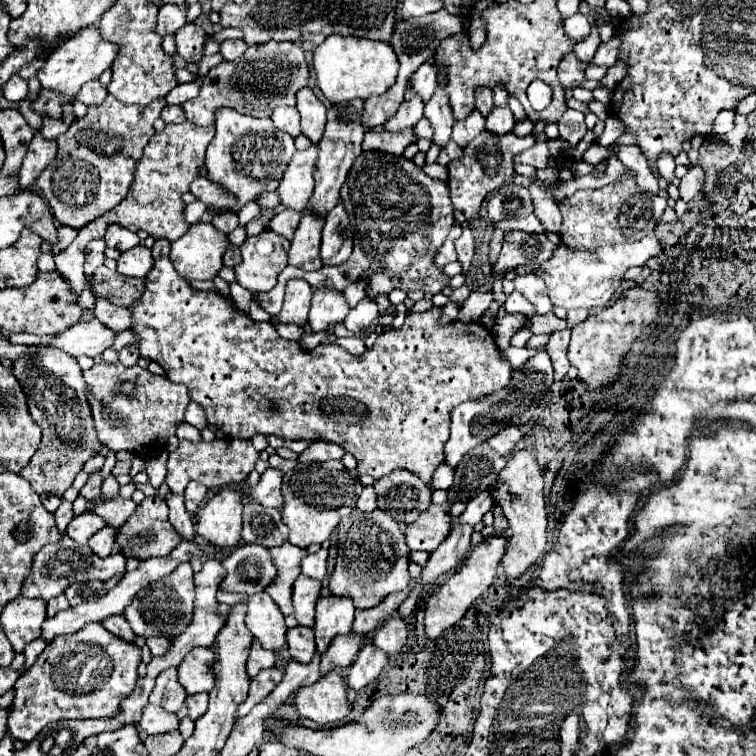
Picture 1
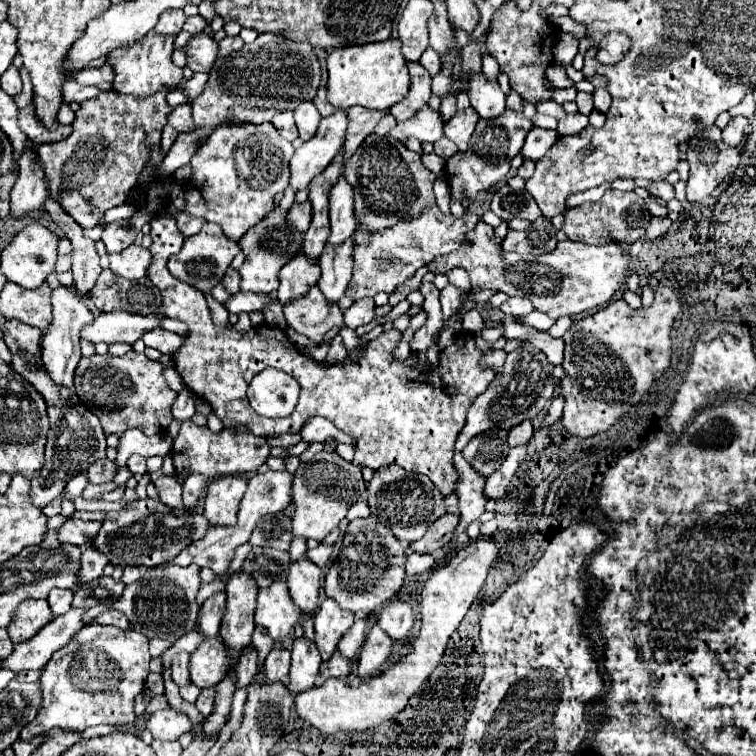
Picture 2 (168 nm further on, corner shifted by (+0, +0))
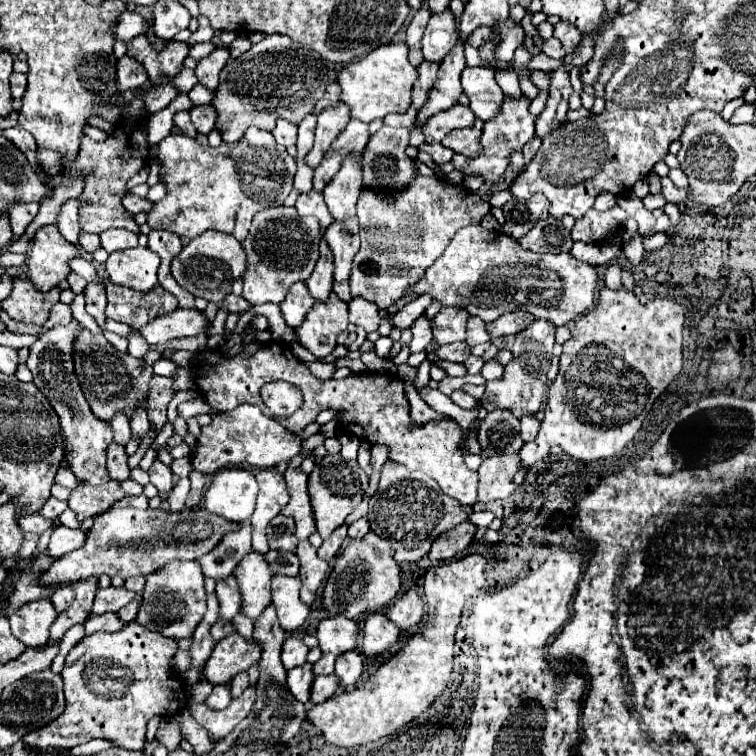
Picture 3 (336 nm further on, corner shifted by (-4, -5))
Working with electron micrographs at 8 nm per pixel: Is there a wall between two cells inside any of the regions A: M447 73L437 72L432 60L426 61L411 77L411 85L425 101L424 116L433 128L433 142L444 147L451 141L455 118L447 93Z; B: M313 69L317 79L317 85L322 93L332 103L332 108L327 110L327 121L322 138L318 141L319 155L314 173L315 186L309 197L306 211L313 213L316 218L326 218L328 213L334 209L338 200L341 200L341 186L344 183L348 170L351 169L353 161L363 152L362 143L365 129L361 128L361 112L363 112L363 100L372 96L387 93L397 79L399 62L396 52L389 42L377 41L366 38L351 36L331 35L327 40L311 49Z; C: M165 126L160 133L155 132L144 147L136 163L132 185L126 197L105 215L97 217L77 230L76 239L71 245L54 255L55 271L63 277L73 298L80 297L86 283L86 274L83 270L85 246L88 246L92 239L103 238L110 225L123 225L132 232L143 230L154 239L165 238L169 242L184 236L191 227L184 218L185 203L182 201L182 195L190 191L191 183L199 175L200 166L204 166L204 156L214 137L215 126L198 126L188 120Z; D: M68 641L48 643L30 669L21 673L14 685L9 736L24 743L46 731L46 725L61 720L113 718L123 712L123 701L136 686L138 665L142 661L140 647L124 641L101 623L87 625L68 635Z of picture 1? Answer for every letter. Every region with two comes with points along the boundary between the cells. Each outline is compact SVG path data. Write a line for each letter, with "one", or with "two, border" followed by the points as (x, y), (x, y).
A: two, border (438, 73), (436, 75), (435, 88), (426, 102)
B: two, border (362, 100), (354, 98), (332, 104)
C: one
D: one

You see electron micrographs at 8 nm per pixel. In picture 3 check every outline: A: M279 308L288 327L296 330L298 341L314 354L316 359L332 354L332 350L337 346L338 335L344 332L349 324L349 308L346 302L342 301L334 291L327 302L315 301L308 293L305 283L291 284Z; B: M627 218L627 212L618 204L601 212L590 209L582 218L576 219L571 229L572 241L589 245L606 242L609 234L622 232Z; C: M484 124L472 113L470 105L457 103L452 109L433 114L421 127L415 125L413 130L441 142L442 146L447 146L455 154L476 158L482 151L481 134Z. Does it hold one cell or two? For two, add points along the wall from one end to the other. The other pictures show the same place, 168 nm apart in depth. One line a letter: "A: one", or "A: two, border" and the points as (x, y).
A: two, border (314, 300), (303, 321), (296, 329)
B: one
C: two, border (476, 118), (470, 126), (456, 128), (440, 141)

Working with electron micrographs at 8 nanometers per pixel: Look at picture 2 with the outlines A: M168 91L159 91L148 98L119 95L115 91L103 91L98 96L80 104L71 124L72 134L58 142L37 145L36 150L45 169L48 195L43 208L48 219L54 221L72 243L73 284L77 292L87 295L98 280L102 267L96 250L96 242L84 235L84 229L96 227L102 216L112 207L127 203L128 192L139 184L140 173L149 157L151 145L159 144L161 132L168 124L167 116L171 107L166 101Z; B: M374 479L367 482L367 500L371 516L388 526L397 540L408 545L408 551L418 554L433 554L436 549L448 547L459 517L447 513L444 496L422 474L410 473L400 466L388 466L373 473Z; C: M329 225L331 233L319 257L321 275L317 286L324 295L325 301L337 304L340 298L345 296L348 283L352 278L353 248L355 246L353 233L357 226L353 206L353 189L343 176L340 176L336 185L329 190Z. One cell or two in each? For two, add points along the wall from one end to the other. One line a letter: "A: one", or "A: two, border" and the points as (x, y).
A: two, border (49, 196), (66, 212), (83, 229)
B: two, border (446, 513), (435, 520), (422, 536), (413, 540), (408, 545)
C: two, border (352, 238), (349, 237), (338, 247), (325, 248)

